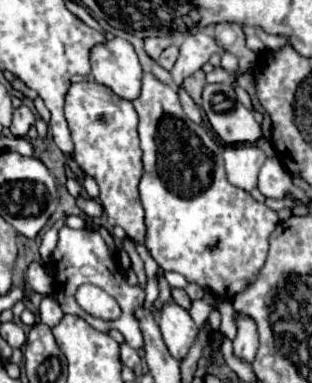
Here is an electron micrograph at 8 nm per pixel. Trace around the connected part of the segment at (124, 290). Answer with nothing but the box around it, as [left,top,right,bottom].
[53,226,145,350]

